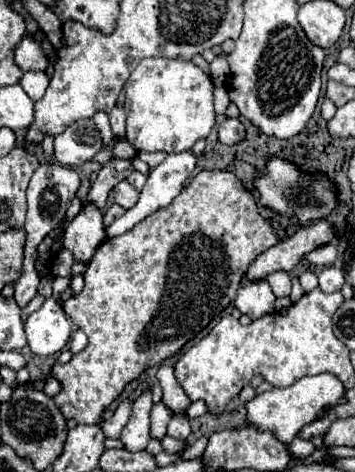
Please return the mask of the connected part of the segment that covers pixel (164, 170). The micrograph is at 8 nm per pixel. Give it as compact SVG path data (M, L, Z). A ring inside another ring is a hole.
M184 151L184 153L176 153L176 155L168 155L168 157L166 157L156 169L152 169L152 171L148 173L148 181L146 181L144 189L140 191L140 199L138 199L138 203L136 203L132 209L128 209L122 217L118 217L110 227L106 227L106 235L108 235L108 237L122 235L122 233L130 231L138 221L142 221L144 217L148 217L150 213L154 213L154 211L158 211L158 209L170 205L172 199L182 191L186 179L188 179L190 173L194 171L194 167L196 167L196 155L194 155L192 151Z

